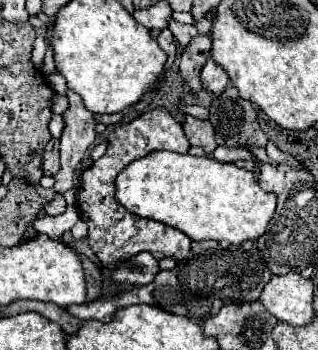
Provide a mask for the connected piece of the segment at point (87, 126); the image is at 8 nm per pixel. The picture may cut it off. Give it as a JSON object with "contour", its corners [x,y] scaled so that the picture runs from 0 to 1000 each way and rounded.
{"contour":[[[211,260],[217,311],[198,329],[204,369],[192,386],[192,483],[173,500],[173,546],[204,551],[230,534],[230,489],[248,460],[267,449],[280,414],[292,414],[299,380],[299,340],[292,323],[261,306],[261,289],[242,266]]]}

